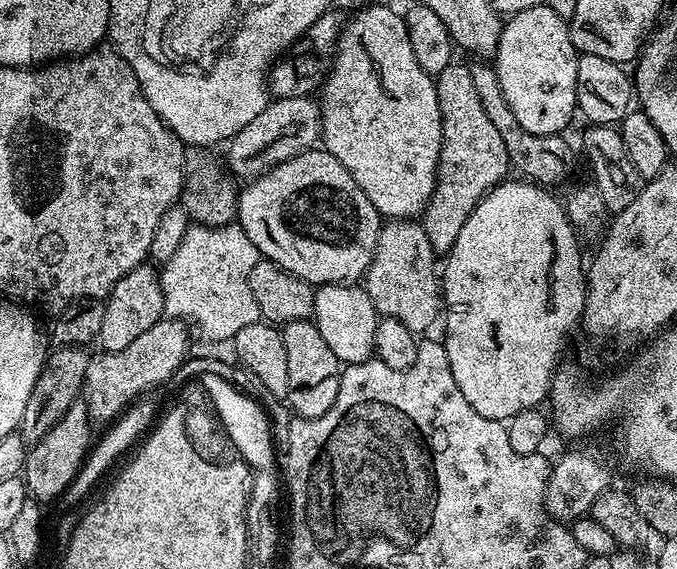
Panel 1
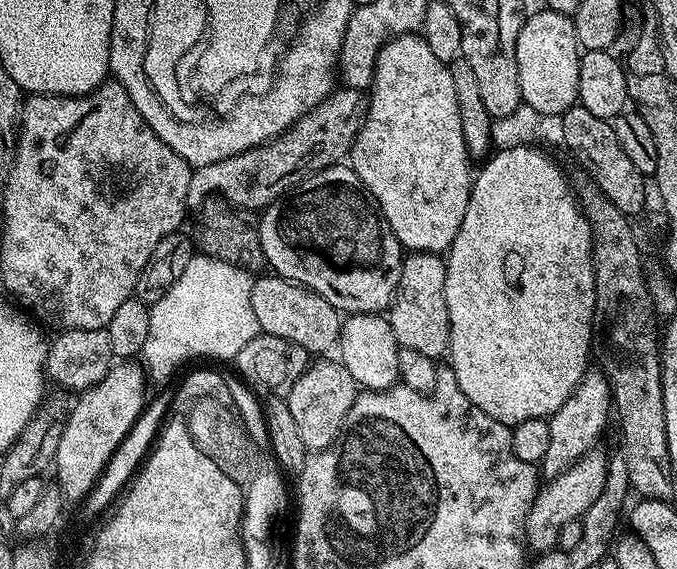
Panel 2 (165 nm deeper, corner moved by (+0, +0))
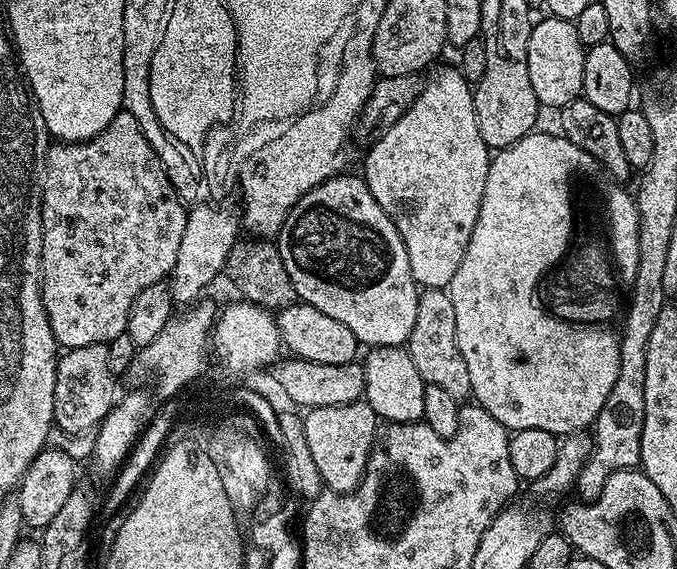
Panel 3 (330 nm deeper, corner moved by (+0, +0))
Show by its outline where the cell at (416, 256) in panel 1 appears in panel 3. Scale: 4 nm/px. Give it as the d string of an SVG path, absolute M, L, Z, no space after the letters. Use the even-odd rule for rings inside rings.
M426 288L418 298L418 314L414 318L414 330L410 330L410 338L406 345L410 358L414 358L414 366L418 374L422 374L425 384L439 386L447 390L450 398L464 402L472 396L470 386L470 370L466 370L466 358L462 358L462 350L458 350L458 325L454 319L454 302L450 302L447 291L443 288Z

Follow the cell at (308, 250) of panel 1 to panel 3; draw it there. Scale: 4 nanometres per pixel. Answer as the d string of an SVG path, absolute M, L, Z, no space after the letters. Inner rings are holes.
M341 174L314 186L288 212L280 228L278 247L282 254L282 266L294 282L297 297L303 303L330 314L342 322L361 345L373 348L398 348L407 345L410 330L414 330L414 318L418 314L418 298L421 289L410 270L410 258L406 258L406 246L386 210L378 206L374 194L365 186L359 175Z

